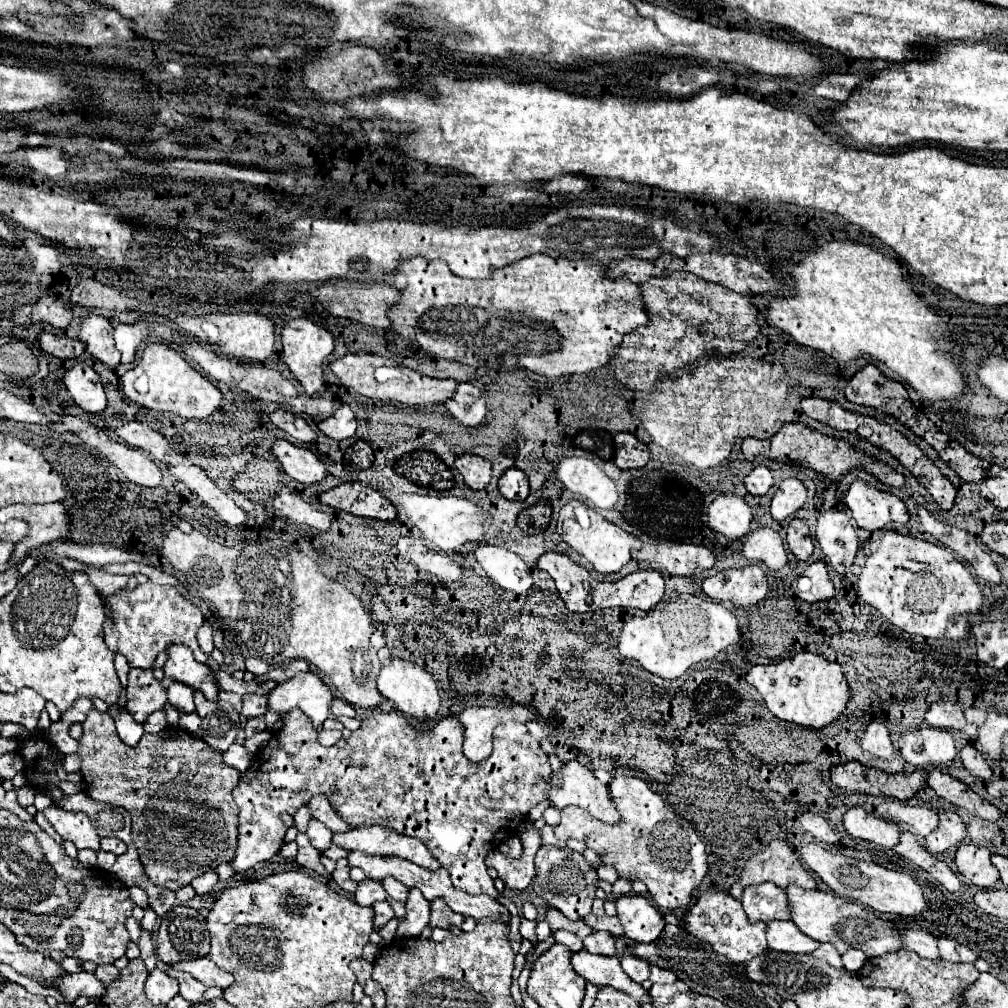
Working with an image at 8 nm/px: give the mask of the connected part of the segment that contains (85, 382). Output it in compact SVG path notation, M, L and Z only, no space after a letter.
M75 364L73 368L69 368L65 372L63 382L65 382L65 388L69 390L69 394L73 396L75 404L81 406L85 412L99 414L105 410L107 400L105 400L103 384L91 366Z

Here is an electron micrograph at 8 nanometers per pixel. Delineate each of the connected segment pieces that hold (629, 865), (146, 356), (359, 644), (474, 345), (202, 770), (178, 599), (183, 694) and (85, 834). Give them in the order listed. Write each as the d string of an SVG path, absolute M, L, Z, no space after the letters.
M615 776L609 782L609 794L621 814L621 822L605 824L589 812L571 806L561 810L561 822L553 828L555 836L563 842L569 838L583 840L587 848L599 854L603 864L617 870L619 878L629 882L641 880L661 908L673 910L687 906L693 890L701 884L709 868L705 842L697 836L691 822L669 808L669 804L665 804L665 800L653 792L643 778Z
M149 344L135 368L123 374L123 392L139 406L173 412L181 418L205 418L219 410L223 394L207 378L203 378L177 350L165 344Z
M297 548L295 552L291 552L291 576L295 576L295 616L291 616L291 636L287 636L287 648L283 648L283 656L279 656L279 660L283 660L283 668L291 660L301 658L309 664L315 664L315 668L327 680L331 680L335 690L349 704L357 704L361 708L379 706L385 700L375 684L381 666L377 660L377 650L369 642L373 634L373 622L371 622L371 616L365 612L361 600L357 600L357 596L351 590L347 590L343 584L327 578L319 570L317 562L313 562Z
M547 254L527 256L505 268L495 268L491 278L469 280L455 276L443 260L425 260L421 256L403 260L395 270L405 274L407 286L399 290L399 302L389 308L391 328L419 344L435 358L447 358L473 368L527 368L531 372L559 378L565 374L587 374L609 362L613 348L621 344L623 334L647 322L645 304L639 286L603 274L603 266L593 260L571 262Z
M93 708L83 722L83 736L79 740L77 754L81 756L85 792L97 802L125 808L131 814L131 840L151 884L179 890L193 878L215 870L219 864L231 862L237 844L235 820L239 812L235 808L231 790L239 784L241 774L223 762L223 752L207 746L203 740L197 740L183 728L165 728L161 734L143 734L137 746L127 746L117 736L113 718Z
M153 582L139 584L131 594L119 592L105 602L105 640L113 652L127 656L131 668L151 668L157 654L167 644L185 644L193 650L197 662L207 662L207 654L197 644L197 632L205 622L201 610L185 600L173 586L159 586Z
M171 684L169 686L169 704L177 708L183 714L193 714L195 712L195 702L193 702L193 690L187 688L185 684Z
M49 806L47 810L43 810L43 814L63 840L73 842L77 848L99 850L99 834L87 814L65 812L57 806Z

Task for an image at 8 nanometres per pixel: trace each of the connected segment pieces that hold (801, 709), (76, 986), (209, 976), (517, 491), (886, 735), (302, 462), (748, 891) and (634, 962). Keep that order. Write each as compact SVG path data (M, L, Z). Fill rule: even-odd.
M809 652L795 654L779 664L753 666L747 672L747 682L761 692L767 708L779 720L807 728L823 728L835 722L849 702L849 684L841 672L841 666Z
M79 972L79 974L63 974L59 980L55 980L57 992L65 998L67 1004L73 1004L75 998L87 996L87 998L101 998L105 994L105 986L95 978L95 974Z
M197 958L197 960L183 960L179 964L173 964L177 970L183 970L191 974L195 980L199 980L205 986L217 986L221 990L229 988L233 984L233 976L227 970L221 970L213 964L209 958Z
M511 468L507 470L501 478L499 478L499 492L507 498L507 500L525 500L529 494L529 482L527 476L517 470Z
M871 722L863 736L863 750L877 758L891 760L895 754L895 740L891 738L891 732L883 724Z
M275 440L271 446L273 456L281 462L283 470L303 482L303 484L313 484L313 482L321 482L325 478L325 466L323 462L307 448L303 446L295 446L287 440Z
M771 882L747 886L743 890L741 902L751 922L771 922L791 918L787 912L785 892Z
M623 956L621 966L623 966L625 974L635 982L643 982L649 978L649 964L645 960L639 960L635 956Z

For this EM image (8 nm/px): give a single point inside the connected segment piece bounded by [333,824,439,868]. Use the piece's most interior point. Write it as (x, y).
(370, 839)

